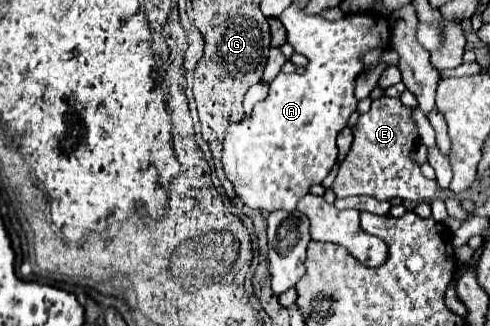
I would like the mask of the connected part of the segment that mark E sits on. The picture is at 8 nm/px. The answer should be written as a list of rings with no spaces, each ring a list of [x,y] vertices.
[[[385,95],[375,99],[369,113],[359,117],[353,137],[353,147],[339,165],[339,173],[331,187],[337,197],[371,195],[379,201],[389,201],[393,197],[427,201],[435,195],[437,181],[425,179],[419,165],[415,165],[409,157],[417,143],[417,127],[411,119],[411,109],[405,107],[401,99],[391,99]]]

